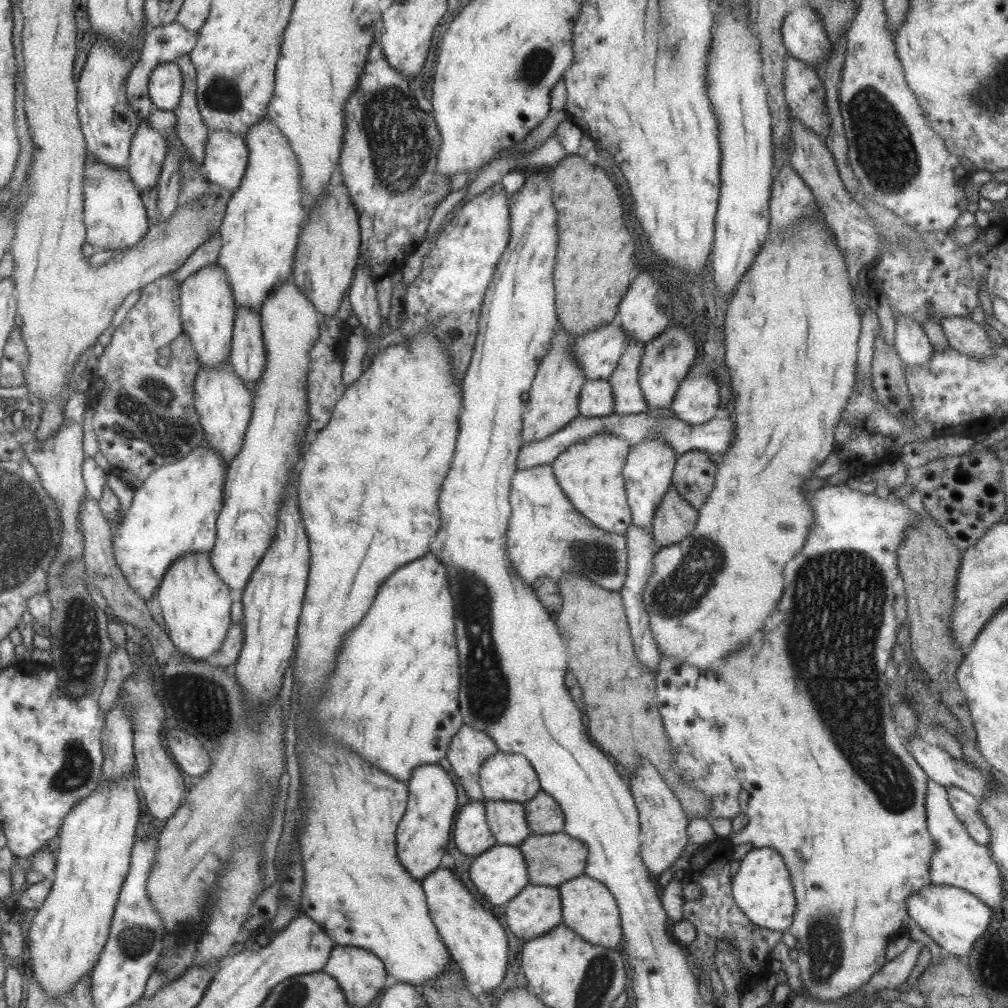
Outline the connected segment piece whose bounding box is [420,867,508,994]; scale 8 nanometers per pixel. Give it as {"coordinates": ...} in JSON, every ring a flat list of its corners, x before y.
{"coordinates":[[437,867,420,883,429,918,462,980,465,984,478,984,483,993,490,994,503,980,508,962,507,937,498,916,485,910,449,868]]}

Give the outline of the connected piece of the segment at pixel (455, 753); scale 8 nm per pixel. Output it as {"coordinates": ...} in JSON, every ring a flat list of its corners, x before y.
{"coordinates":[[466,724,451,738,446,759,469,801,485,799,479,784,479,767,496,752,497,747,489,736]]}

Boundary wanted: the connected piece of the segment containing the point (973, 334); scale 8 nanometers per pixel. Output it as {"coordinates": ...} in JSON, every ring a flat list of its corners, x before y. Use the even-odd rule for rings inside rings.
{"coordinates":[[969,316,943,317,938,323,949,347,974,359,992,357,991,340,987,337,983,327]]}

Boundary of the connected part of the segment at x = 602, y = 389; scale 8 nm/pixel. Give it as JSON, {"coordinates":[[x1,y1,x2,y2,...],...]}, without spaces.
{"coordinates":[[587,379,579,393,578,411,584,417,604,417,613,413,614,394,610,382,605,379]]}

